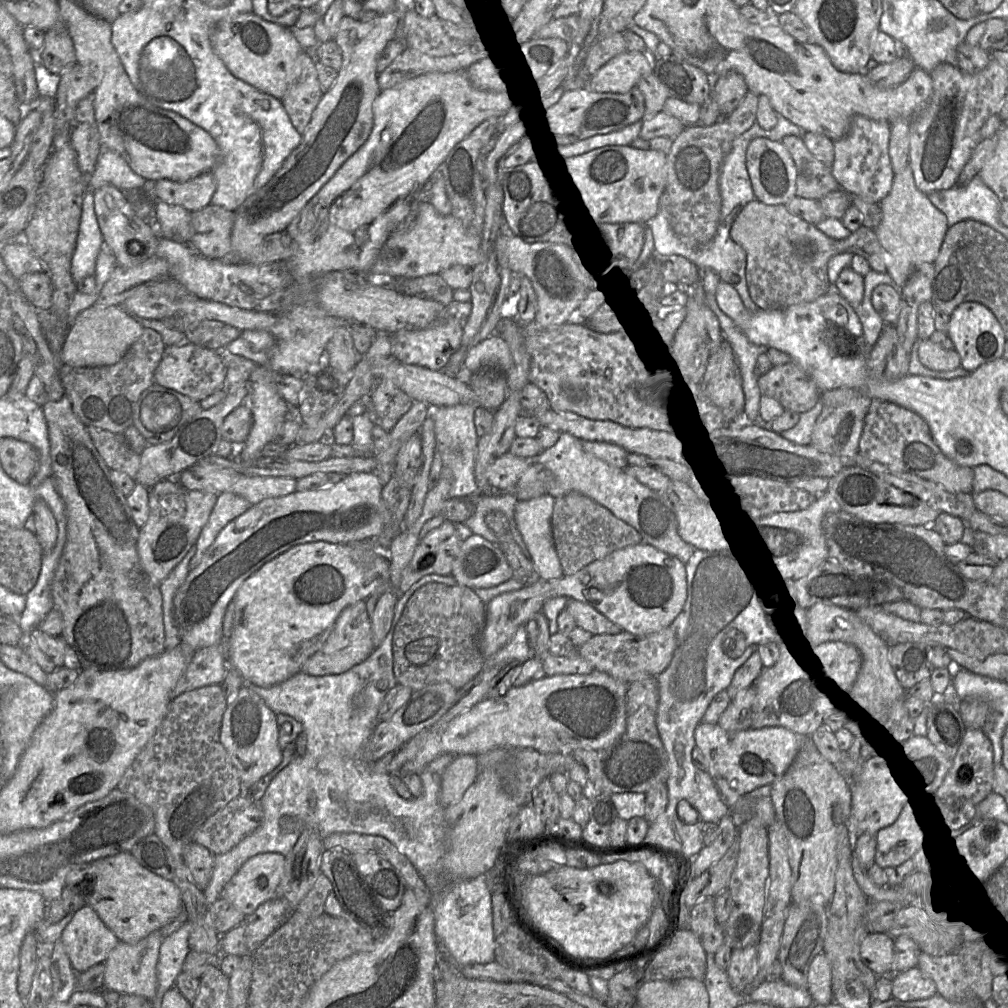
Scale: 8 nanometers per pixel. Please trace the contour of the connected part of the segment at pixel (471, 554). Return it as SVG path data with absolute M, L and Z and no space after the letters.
M475 534L463 540L451 575L457 585L474 590L494 587L513 578L500 546Z

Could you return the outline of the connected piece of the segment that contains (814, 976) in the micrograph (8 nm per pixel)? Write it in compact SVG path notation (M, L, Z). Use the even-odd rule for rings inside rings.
M824 952L816 955L809 966L806 990L814 1004L827 1005L832 1001L831 966Z

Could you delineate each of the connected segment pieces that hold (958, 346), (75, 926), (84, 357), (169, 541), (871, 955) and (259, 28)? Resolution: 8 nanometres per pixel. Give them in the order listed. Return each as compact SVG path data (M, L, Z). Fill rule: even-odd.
M963 302L953 310L949 316L946 335L953 343L953 349L960 356L960 367L968 372L1002 357L1006 341L1001 325L994 314L978 302Z
M88 905L73 913L60 940L77 974L104 963L119 943L115 934Z
M96 303L80 312L65 336L59 359L75 367L106 366L117 363L141 336L144 327L120 305L99 306Z
M176 478L161 480L150 488L149 517L140 528L137 550L142 567L154 581L160 584L196 543L217 495L208 491L188 490Z
M868 933L860 943L860 958L877 976L892 975L894 938L887 933Z
M241 13L220 20L210 33L215 53L238 79L275 98L282 99L296 77L296 61L304 50L291 32L255 13Z

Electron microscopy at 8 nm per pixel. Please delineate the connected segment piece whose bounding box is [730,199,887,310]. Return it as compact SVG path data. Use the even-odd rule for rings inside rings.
M756 199L747 203L734 219L730 237L746 252L746 283L750 298L759 310L784 309L791 305L814 301L827 293L830 287L827 263L838 253L859 254L867 260L871 270L881 273L887 271L886 256L873 229L861 225L849 237L835 240L826 236L816 225L790 214L785 205L767 205Z

